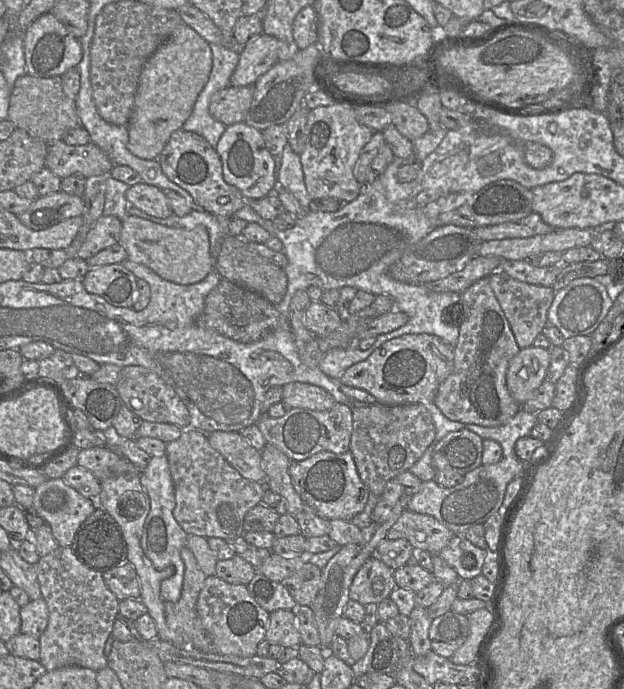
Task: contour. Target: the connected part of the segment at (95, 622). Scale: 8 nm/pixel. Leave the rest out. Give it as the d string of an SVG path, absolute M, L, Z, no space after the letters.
M58 546L40 557L35 566L49 611L47 627L39 637L40 663L47 671L78 666L98 672L107 667L104 647L112 634L120 601L105 584L103 574L80 562L72 547Z

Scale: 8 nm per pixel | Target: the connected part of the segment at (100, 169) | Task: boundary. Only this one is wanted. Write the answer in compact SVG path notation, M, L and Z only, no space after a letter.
M58 140L48 146L45 167L61 179L71 175L89 178L102 174L110 176L114 164L92 141L81 146L71 146Z

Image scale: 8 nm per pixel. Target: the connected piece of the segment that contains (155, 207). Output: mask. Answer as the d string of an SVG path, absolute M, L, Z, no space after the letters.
M144 182L129 186L126 199L130 205L149 215L158 218L167 218L173 215L173 210L164 190Z

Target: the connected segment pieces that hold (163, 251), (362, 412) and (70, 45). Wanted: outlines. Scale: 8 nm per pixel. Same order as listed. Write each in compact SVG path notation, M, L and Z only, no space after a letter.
M131 214L122 220L119 243L127 252L127 259L142 264L161 278L180 285L202 281L213 269L210 240L207 229L168 227Z
M368 403L352 409L352 434L349 451L359 477L370 493L380 497L386 484L409 469L433 443L435 425L428 409L422 404L385 405Z
M50 12L42 14L28 27L24 35L24 56L26 71L36 77L61 76L70 68L77 67L82 60L83 51L78 38Z

